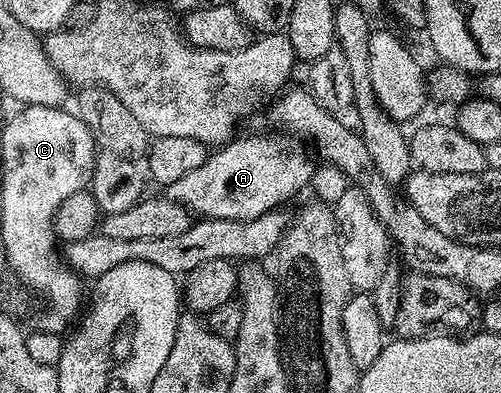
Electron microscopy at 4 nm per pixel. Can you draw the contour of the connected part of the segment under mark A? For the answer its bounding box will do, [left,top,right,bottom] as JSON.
[168,135,315,223]

